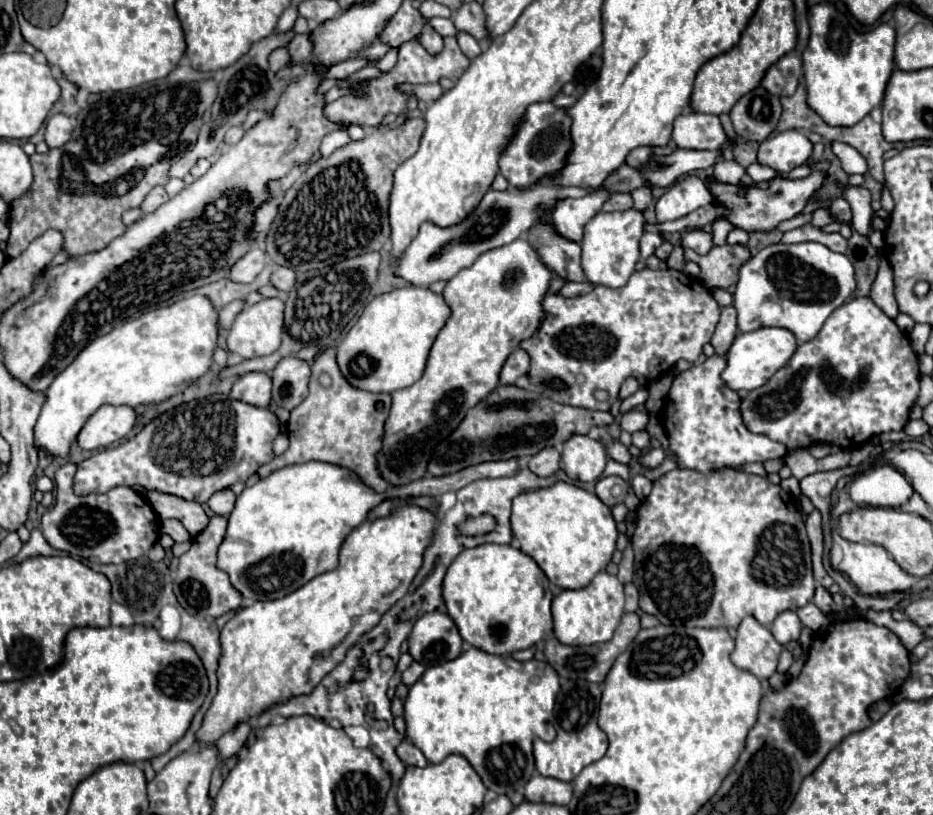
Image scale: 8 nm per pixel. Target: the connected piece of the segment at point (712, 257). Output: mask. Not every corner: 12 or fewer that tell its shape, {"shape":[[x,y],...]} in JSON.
{"shape":[[714,246],[694,254],[698,280],[708,288],[730,288],[750,260],[746,246]]}

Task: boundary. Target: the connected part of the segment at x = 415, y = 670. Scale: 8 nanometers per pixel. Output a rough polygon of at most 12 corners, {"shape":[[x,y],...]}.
{"shape":[[418,662],[402,672],[402,684],[412,684],[422,676],[424,666]]}

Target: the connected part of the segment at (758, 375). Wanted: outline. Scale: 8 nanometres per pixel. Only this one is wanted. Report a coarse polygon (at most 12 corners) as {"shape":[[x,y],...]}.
{"shape":[[784,328],[740,332],[722,380],[760,388],[788,364],[798,342]]}

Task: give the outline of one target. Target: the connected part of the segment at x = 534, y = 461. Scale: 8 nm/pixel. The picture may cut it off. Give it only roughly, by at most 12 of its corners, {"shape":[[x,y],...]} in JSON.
{"shape":[[544,448],[528,460],[536,476],[552,476],[560,468],[556,448]]}

